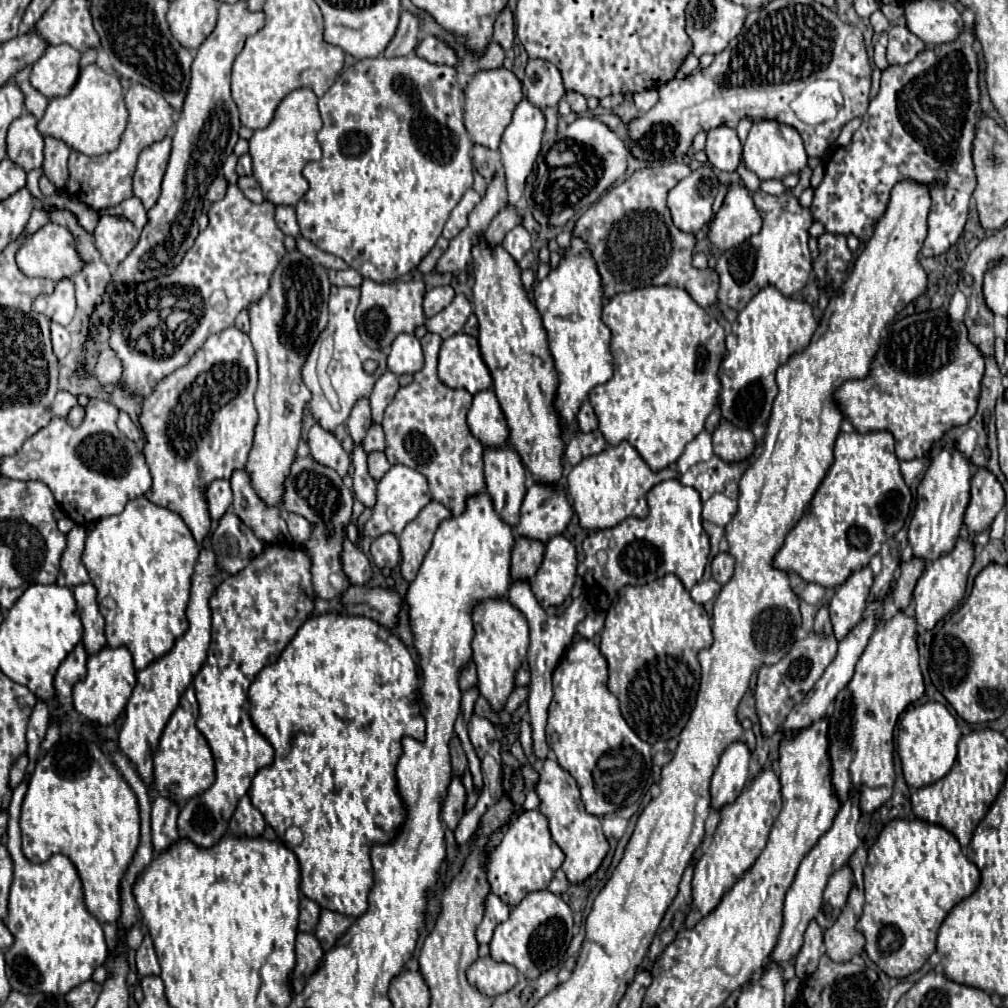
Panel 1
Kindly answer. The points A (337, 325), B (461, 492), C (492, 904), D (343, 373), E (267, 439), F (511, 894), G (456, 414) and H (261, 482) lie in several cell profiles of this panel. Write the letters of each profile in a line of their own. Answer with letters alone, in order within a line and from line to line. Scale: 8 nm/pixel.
A D
B G
C
E H
F

